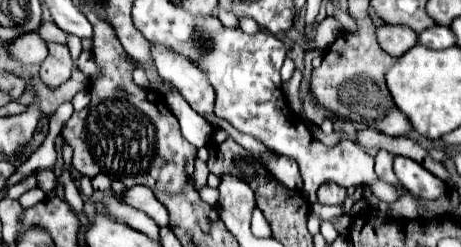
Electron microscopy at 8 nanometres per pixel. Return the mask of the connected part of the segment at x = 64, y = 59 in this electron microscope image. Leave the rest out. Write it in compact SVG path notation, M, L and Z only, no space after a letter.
M48 43L48 57L40 67L40 79L44 85L48 85L50 89L56 89L58 85L62 85L64 81L70 79L70 71L72 71L72 57L66 45L60 43Z

